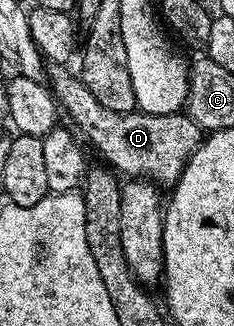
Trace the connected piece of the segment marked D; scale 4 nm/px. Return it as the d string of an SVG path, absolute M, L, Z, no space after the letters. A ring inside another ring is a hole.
M64 64L49 65L46 70L47 81L63 113L65 110L80 128L79 133L93 142L95 148L105 158L101 159L121 175L128 174L124 176L129 179L151 180L160 188L175 186L184 170L184 163L200 147L202 127L187 112L178 114L110 112L110 108L102 108L102 104L94 100L94 92L86 88L83 77L76 75L75 78L68 69L69 67Z

